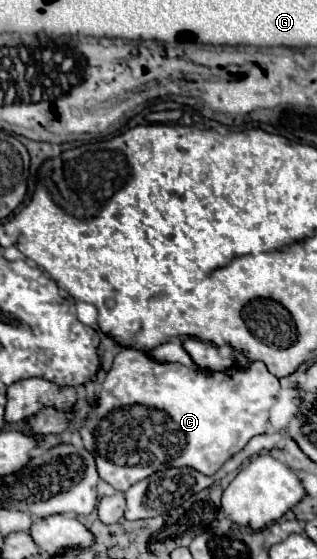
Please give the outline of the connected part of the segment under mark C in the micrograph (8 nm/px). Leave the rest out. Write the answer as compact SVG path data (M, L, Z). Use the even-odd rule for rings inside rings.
M122 348L116 358L114 358L114 364L110 368L110 372L106 374L106 380L102 384L102 390L98 394L98 406L92 408L92 412L88 414L86 418L86 428L82 430L82 440L84 440L84 448L90 450L96 458L96 468L98 468L98 474L102 480L106 480L108 484L112 484L116 490L120 492L126 492L132 484L152 476L152 472L158 472L158 470L166 470L166 468L182 468L182 466L188 466L188 468L194 468L198 472L202 472L204 476L212 476L216 474L226 460L230 460L236 452L240 452L248 442L250 438L258 436L258 434L266 434L268 432L268 418L270 418L270 408L272 404L276 404L278 400L278 392L280 392L280 382L274 374L268 372L266 364L264 362L252 362L248 368L228 368L224 372L212 372L212 370L200 370L200 368L186 368L182 364L160 364L160 362L154 362L152 358L148 358L148 354L140 352L140 350L134 350L134 348Z

